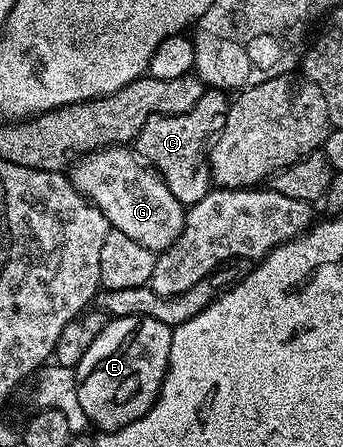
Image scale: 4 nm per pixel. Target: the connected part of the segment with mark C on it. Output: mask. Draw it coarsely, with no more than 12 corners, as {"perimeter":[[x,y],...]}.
{"perimeter":[[230,98],[143,123],[135,152],[186,207],[211,188],[207,146]]}

